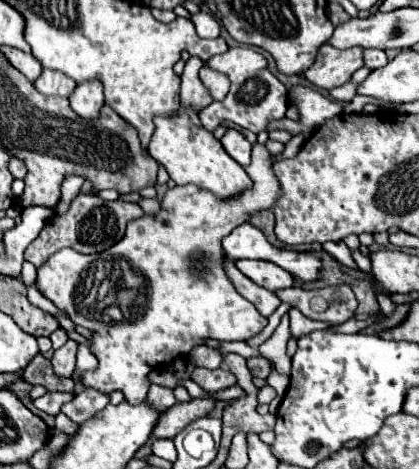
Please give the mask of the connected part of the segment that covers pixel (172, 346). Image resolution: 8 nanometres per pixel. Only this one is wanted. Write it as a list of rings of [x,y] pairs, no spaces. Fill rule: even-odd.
[[[259,143],[253,145],[253,149],[251,149],[251,163],[249,163],[245,169],[249,171],[251,187],[245,189],[243,193],[239,193],[239,195],[233,197],[233,199],[219,201],[219,197],[213,197],[213,193],[209,193],[209,191],[205,191],[205,189],[201,189],[201,187],[197,187],[197,185],[173,187],[173,189],[169,189],[169,191],[165,193],[165,197],[163,197],[163,201],[161,201],[161,211],[159,211],[159,213],[155,213],[155,215],[143,215],[143,217],[139,217],[139,219],[129,221],[123,241],[117,243],[117,245],[113,245],[113,247],[109,247],[109,249],[105,249],[105,253],[99,253],[99,255],[81,255],[81,253],[77,253],[77,251],[73,251],[71,248],[65,248],[61,249],[61,251],[57,251],[57,253],[53,253],[41,267],[37,267],[37,289],[39,289],[47,299],[51,299],[51,301],[55,303],[55,307],[59,307],[61,311],[65,311],[65,313],[69,315],[69,319],[71,319],[75,325],[81,325],[81,327],[85,327],[85,329],[89,329],[89,331],[93,333],[89,351],[97,357],[99,365],[97,365],[97,369],[85,371],[85,373],[81,375],[81,383],[83,383],[85,387],[99,389],[101,393],[121,391],[121,393],[125,395],[125,399],[127,399],[131,405],[139,405],[141,401],[147,399],[147,391],[149,391],[149,387],[151,387],[147,375],[149,375],[155,367],[171,365],[175,359],[181,359],[181,355],[187,357],[197,345],[203,345],[207,339],[215,339],[215,341],[247,341],[247,339],[251,339],[253,335],[257,335],[257,333],[267,325],[267,319],[265,319],[261,313],[257,313],[257,309],[255,309],[245,297],[241,297],[241,295],[237,293],[237,289],[231,285],[229,277],[225,277],[225,271],[223,271],[223,265],[225,265],[225,251],[221,249],[223,237],[227,237],[237,225],[247,223],[251,215],[255,215],[255,213],[259,213],[259,211],[265,211],[265,209],[273,209],[275,203],[277,203],[277,199],[281,197],[279,179],[277,179],[275,173],[273,173],[271,153],[267,151],[265,145],[259,145]],[[101,309],[129,309],[129,315],[121,317],[119,323],[117,323],[117,321],[107,321],[107,323],[105,323],[105,321],[101,321]]]

